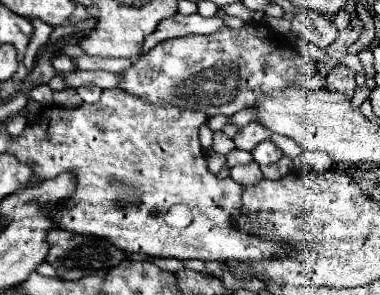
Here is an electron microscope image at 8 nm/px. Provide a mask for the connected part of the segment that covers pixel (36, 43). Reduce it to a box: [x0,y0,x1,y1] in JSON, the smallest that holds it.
[23,20,53,73]

